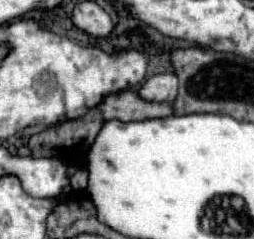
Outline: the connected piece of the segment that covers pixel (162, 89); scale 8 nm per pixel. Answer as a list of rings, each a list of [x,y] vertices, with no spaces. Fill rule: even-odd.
[[[156,74],[144,82],[138,90],[140,98],[146,102],[172,102],[178,92],[178,78],[176,74]]]

